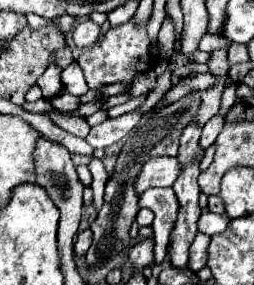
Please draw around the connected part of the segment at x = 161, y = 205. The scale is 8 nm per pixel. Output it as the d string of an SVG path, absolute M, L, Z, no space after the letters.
M149 188L139 196L141 208L149 208L155 214L153 232L155 232L155 262L161 262L167 252L169 234L177 220L177 196L173 188Z

